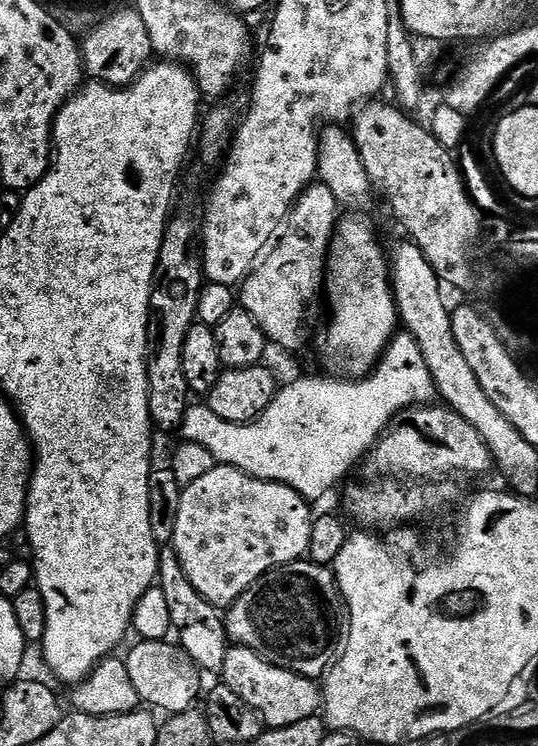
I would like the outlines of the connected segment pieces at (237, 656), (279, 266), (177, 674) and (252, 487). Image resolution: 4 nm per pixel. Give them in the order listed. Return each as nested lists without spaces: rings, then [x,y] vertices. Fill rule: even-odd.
[[[239,646],[229,647],[222,673],[222,682],[242,698],[264,719],[269,729],[289,728],[302,718],[317,715],[322,708],[322,688],[317,681],[308,676],[299,676],[296,672],[282,670],[254,650]]]
[[[319,182],[309,184],[290,213],[290,224],[304,236],[281,235],[280,245],[278,240],[275,247],[244,279],[244,283],[239,285],[239,307],[244,308],[246,314],[254,318],[254,322],[258,322],[269,345],[276,347],[277,344],[288,352],[296,352],[303,346],[304,319],[307,318],[308,307],[316,296],[316,288],[318,292],[322,284],[322,265],[338,223],[336,212],[338,213],[338,205],[334,194],[330,194],[330,186]]]
[[[143,640],[125,655],[124,661],[141,701],[153,709],[164,710],[166,714],[176,715],[192,708],[202,688],[202,673],[184,648],[171,641]]]
[[[216,464],[202,478],[195,479],[183,489],[178,522],[170,547],[178,554],[178,562],[182,570],[186,570],[186,578],[190,578],[190,586],[194,586],[194,590],[198,590],[198,594],[202,594],[202,598],[206,598],[206,602],[215,608],[231,608],[241,594],[258,582],[258,578],[308,556],[314,519],[313,505],[302,499],[290,486],[259,480],[237,468]]]

